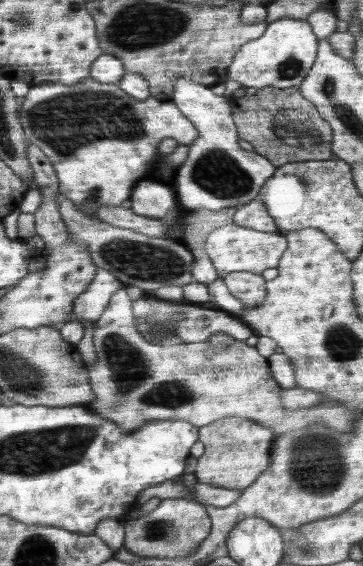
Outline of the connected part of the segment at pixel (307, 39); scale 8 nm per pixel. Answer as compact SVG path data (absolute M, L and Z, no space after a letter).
M283 18L267 24L266 30L253 41L245 43L227 69L227 78L244 86L279 89L299 86L315 63L318 39L307 20Z

